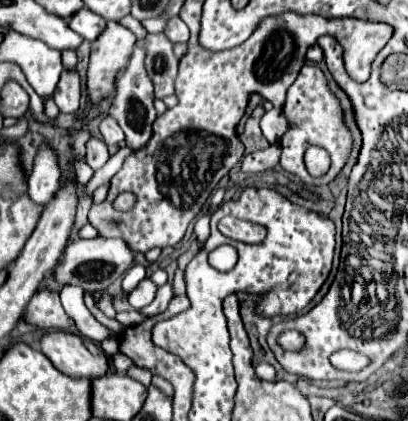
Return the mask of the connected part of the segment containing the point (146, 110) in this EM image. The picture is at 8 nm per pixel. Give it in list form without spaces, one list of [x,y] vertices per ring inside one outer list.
[[[135,48],[127,70],[117,80],[117,96],[115,96],[115,100],[113,100],[111,108],[109,108],[109,116],[113,116],[117,120],[117,124],[125,132],[127,146],[131,146],[133,150],[139,150],[139,148],[143,148],[147,144],[147,140],[151,138],[151,132],[153,132],[151,126],[153,126],[153,122],[157,118],[157,112],[153,108],[153,84],[151,84],[147,72],[145,72],[143,60],[145,60],[145,50]]]

